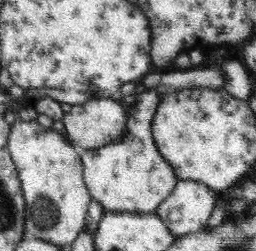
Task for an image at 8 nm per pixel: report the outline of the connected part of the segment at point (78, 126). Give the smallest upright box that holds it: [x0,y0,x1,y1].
[62,96,127,150]

